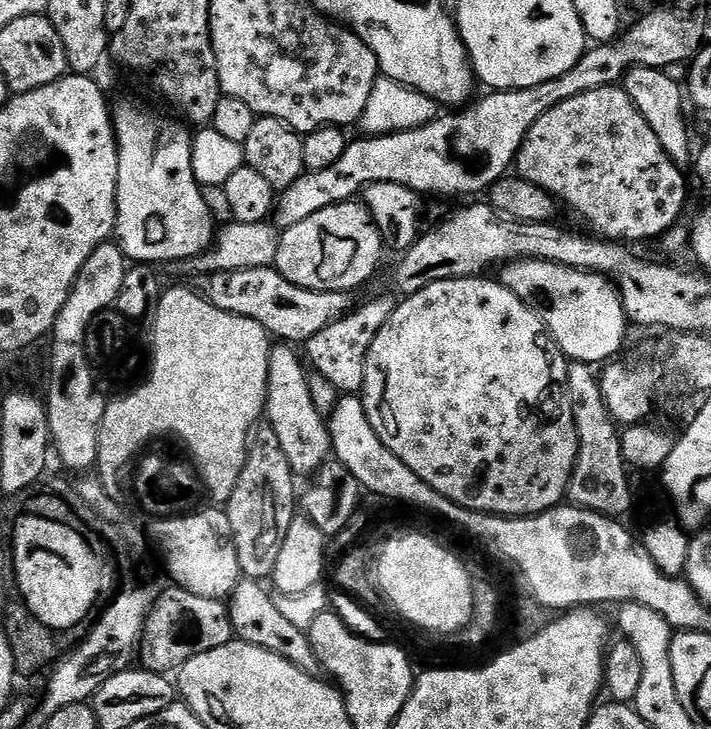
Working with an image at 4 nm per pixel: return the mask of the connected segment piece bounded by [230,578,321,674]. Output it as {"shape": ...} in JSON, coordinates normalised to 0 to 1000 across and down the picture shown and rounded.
{"shape":[[[347,793],[339,794],[338,800],[332,802],[323,819],[328,868],[349,883],[373,889],[402,903],[428,922],[449,923],[451,920],[450,909],[444,905],[442,892],[433,885],[429,863],[421,861],[408,846],[399,845],[398,837],[388,830],[390,819],[376,805],[373,805],[374,808],[371,805],[370,800]]]}

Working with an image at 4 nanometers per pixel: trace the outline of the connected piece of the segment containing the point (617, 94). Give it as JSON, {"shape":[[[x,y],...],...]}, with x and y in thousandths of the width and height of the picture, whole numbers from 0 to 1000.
{"shape":[[[872,118],[830,123],[824,129],[813,129],[813,134],[796,134],[790,140],[785,140],[785,145],[768,151],[768,156],[762,156],[762,162],[757,162],[757,167],[751,167],[751,173],[745,173],[745,178],[726,213],[723,236],[727,243],[740,251],[759,257],[781,270],[783,276],[795,274],[813,295],[827,300],[827,307],[838,317],[834,320],[840,325],[859,332],[889,332],[883,329],[917,329],[921,324],[923,328],[932,325],[934,320],[952,311],[954,303],[951,300],[961,294],[962,277],[968,272],[968,258],[962,254],[961,239],[956,237],[961,235],[941,217],[937,206],[931,206],[931,195],[925,195],[925,188],[921,187],[920,178],[914,178],[909,162],[903,162],[903,156],[897,156],[892,140],[886,140],[886,129],[880,129],[876,119]]]}

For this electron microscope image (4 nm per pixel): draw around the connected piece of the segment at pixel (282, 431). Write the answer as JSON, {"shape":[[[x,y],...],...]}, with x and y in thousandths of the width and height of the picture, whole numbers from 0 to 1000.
{"shape":[[[399,469],[384,476],[377,492],[377,539],[371,562],[374,579],[385,590],[385,595],[391,595],[391,608],[397,610],[397,623],[402,623],[402,634],[408,634],[411,652],[418,656],[439,656],[450,646],[450,641],[463,635],[468,624],[467,602],[457,572],[442,557],[429,495],[423,484],[421,488],[416,483],[421,481],[415,476]]]}

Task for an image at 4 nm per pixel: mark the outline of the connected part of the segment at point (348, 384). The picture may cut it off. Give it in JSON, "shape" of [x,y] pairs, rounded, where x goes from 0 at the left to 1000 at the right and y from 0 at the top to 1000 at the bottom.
{"shape":[[[518,412],[508,422],[506,418],[496,421],[480,439],[471,439],[464,447],[459,447],[459,453],[450,453],[447,458],[437,461],[430,469],[430,494],[437,509],[459,519],[459,524],[468,527],[474,539],[505,539],[512,531],[515,486],[526,464],[532,464],[532,453],[537,453],[537,447],[550,433],[553,421],[553,413]]]}

